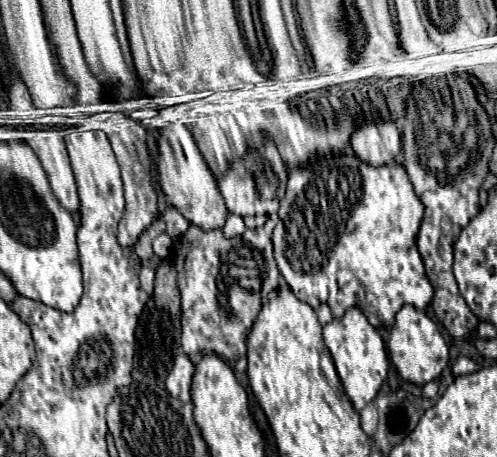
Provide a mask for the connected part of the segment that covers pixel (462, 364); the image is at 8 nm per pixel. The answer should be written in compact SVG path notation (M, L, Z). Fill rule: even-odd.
M460 357L460 359L456 359L452 365L452 373L454 376L470 374L476 371L470 371L470 365L478 365L474 359L468 357Z

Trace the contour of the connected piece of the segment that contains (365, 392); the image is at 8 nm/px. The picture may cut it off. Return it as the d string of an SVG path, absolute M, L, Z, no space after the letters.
M352 307L346 311L342 319L334 319L332 323L324 325L324 343L330 349L332 361L336 365L336 373L344 385L348 399L352 401L354 409L360 411L364 405L368 405L376 397L388 373L388 355L386 355L382 337L368 323L364 313Z

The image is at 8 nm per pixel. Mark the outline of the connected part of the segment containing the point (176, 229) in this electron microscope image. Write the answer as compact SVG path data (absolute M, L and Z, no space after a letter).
M166 207L162 219L166 221L166 233L168 233L172 239L180 237L180 235L190 227L190 223L176 211L176 207Z

